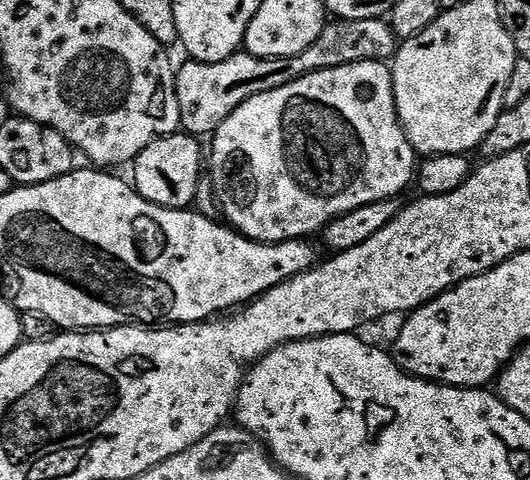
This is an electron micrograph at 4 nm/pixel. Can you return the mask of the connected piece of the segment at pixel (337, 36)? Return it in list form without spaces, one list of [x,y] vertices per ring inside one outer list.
[[[337,19],[325,22],[322,33],[310,49],[294,57],[263,59],[247,53],[237,53],[226,61],[217,63],[197,63],[184,61],[176,71],[176,96],[181,128],[189,135],[211,136],[220,128],[222,121],[238,109],[250,97],[290,85],[290,81],[300,79],[322,69],[330,69],[347,63],[378,59],[388,61],[395,56],[398,46],[391,22],[379,19]]]

